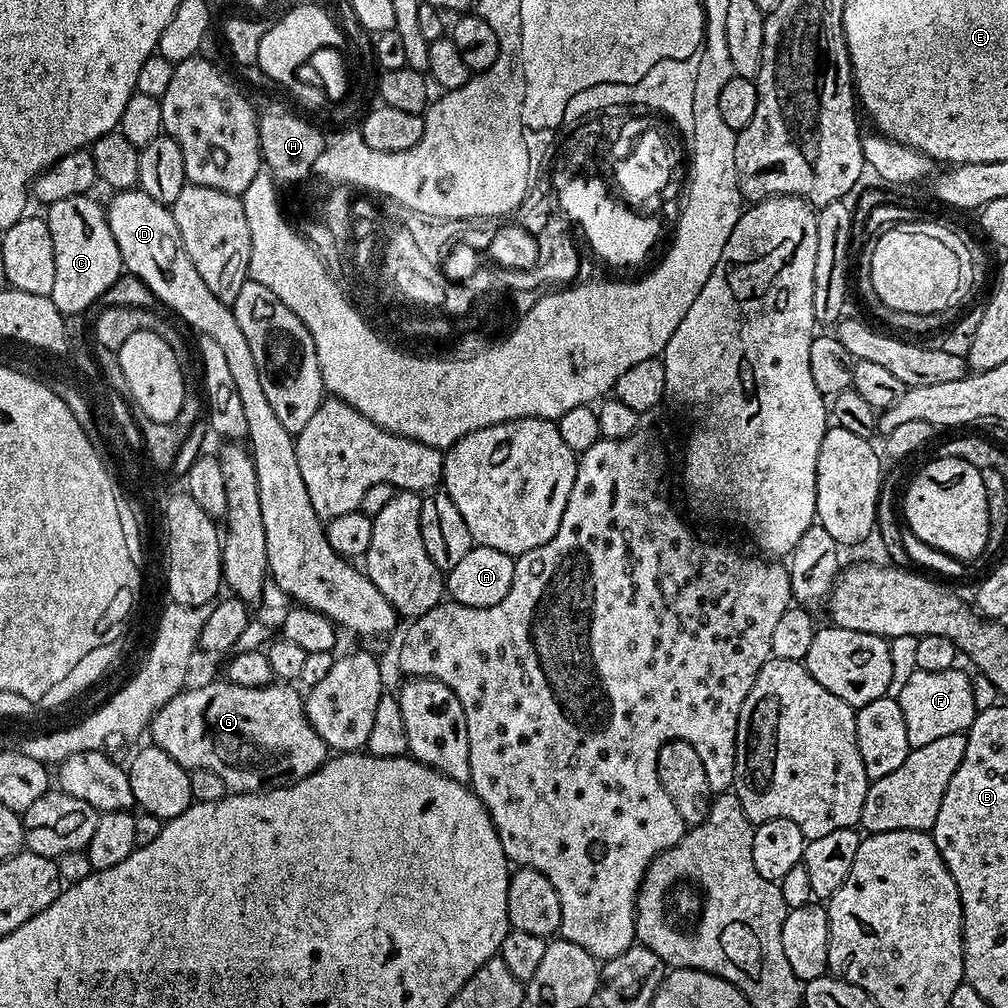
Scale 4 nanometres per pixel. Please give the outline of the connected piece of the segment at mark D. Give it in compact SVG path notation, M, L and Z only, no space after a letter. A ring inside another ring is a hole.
M120 190L113 196L116 197L112 201L107 201L106 211L110 234L114 234L114 242L118 242L121 265L146 282L157 301L173 308L196 334L214 338L230 365L230 375L234 377L234 387L242 402L242 414L246 414L246 444L258 474L258 502L262 502L262 526L266 526L266 558L271 583L273 580L292 602L318 610L341 629L349 628L360 636L384 636L394 631L398 617L394 606L382 598L382 590L378 590L355 563L330 550L324 524L314 506L310 506L310 494L306 494L306 482L302 482L302 470L298 470L293 433L278 422L278 414L274 414L274 406L270 406L262 390L258 366L246 343L246 334L242 334L242 326L238 326L238 318L231 307L218 302L206 282L198 278L198 270L180 241L171 207L154 202L150 194L139 190Z

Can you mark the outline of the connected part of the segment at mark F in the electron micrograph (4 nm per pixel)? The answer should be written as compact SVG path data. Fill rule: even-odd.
M956 666L947 668L943 672L913 669L913 673L905 680L900 692L898 691L896 697L899 705L902 706L903 718L906 720L907 742L911 749L926 746L927 743L934 742L943 735L965 733L973 724L978 711L978 703L976 704L974 690L967 674L958 669L959 667Z

